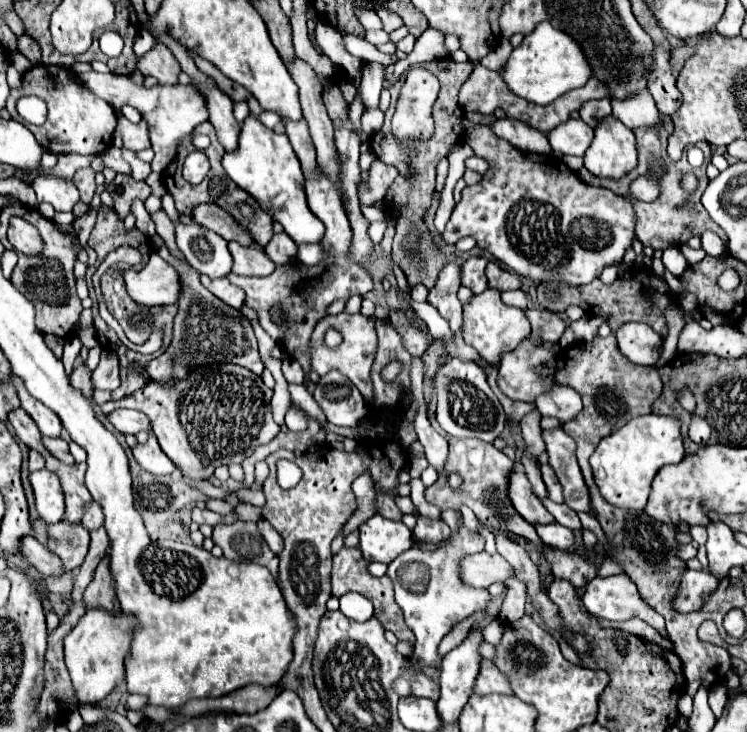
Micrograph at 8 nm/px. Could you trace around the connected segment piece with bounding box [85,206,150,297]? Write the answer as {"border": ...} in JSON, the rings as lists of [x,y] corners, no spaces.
{"border":[[[102,206],[100,212],[98,212],[96,226],[94,226],[94,230],[92,230],[90,238],[88,238],[88,246],[97,254],[95,264],[88,267],[85,275],[89,289],[89,297],[96,296],[92,283],[92,276],[108,252],[116,250],[116,248],[122,246],[122,244],[146,246],[146,242],[150,242],[148,236],[144,236],[138,228],[126,230],[126,228],[124,228],[124,222],[114,214],[114,210]]]}

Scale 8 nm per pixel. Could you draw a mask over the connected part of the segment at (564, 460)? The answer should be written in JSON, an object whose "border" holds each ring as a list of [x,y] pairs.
{"border":[[[562,426],[554,430],[544,430],[542,438],[546,442],[550,466],[554,468],[564,488],[564,502],[576,512],[590,512],[588,486],[576,462],[576,442],[564,434]]]}

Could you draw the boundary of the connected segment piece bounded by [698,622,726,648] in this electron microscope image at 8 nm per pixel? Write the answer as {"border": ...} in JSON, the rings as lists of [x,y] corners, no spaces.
{"border":[[[704,622],[698,630],[698,636],[710,644],[716,644],[716,646],[724,646],[726,648],[726,642],[722,642],[720,634],[718,634],[718,628],[714,622]]]}

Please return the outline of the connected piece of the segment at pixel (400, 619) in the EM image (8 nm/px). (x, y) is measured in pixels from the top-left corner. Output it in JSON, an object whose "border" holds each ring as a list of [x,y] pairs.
{"border":[[[344,546],[338,554],[334,554],[334,566],[332,566],[332,596],[340,598],[346,592],[358,592],[358,594],[366,596],[374,604],[374,618],[378,618],[378,622],[382,622],[384,628],[392,630],[398,640],[410,640],[410,642],[414,642],[414,634],[406,626],[404,616],[402,616],[402,610],[396,604],[396,600],[394,600],[394,590],[392,590],[390,578],[388,576],[374,578],[372,574],[368,574],[368,562],[362,558],[362,552],[358,548],[346,548]]]}

